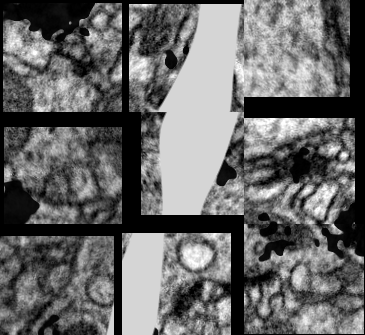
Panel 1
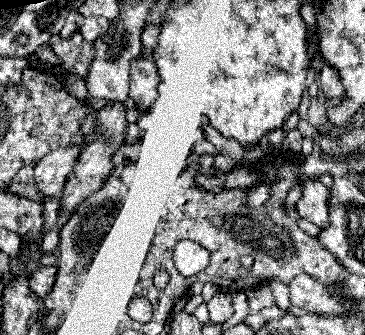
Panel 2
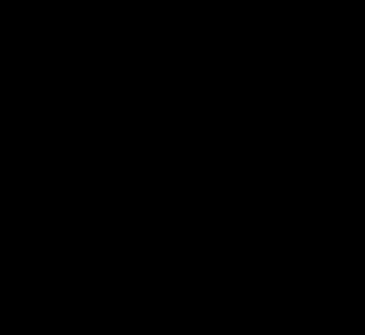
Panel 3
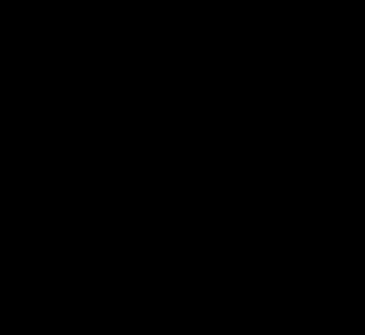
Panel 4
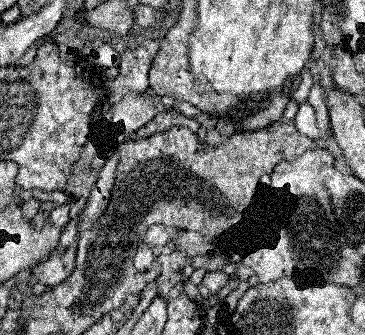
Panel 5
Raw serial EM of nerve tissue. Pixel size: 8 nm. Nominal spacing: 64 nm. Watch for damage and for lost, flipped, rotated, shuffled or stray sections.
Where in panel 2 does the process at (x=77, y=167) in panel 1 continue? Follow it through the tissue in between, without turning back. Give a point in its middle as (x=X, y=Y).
(x=51, y=171)

